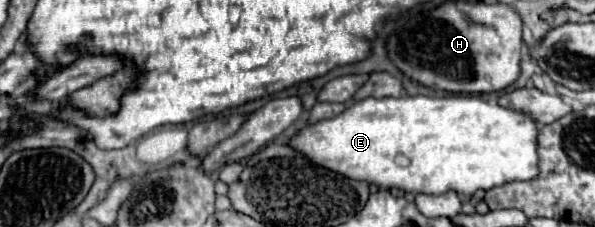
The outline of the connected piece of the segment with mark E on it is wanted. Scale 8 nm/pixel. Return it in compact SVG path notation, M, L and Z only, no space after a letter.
M449 94L449 96L401 96L401 98L365 98L361 102L355 102L353 106L349 106L345 112L341 112L337 118L331 118L331 120L319 120L317 124L309 124L305 128L301 128L299 132L295 132L289 140L289 146L307 156L313 164L321 164L323 168L329 168L337 174L343 174L343 176L349 176L353 180L367 180L369 184L375 184L379 188L401 188L405 192L413 192L413 194L443 194L447 190L455 190L459 194L467 194L471 196L475 190L483 188L483 190L489 190L489 188L495 188L495 186L501 186L501 184L507 184L511 180L531 180L539 174L539 168L537 168L537 132L539 132L539 126L535 124L535 120L523 112L515 112L515 110L509 110L509 108L503 108L499 104L489 104L485 100L481 100L479 96L463 96L463 94Z

